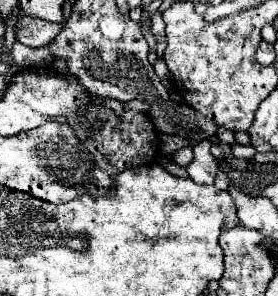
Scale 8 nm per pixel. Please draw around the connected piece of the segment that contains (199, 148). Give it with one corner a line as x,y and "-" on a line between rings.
198,142
194,146
194,160
186,166
188,176
198,182
198,184
214,184
216,172
218,172
218,162
210,154
210,142

